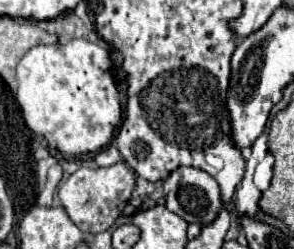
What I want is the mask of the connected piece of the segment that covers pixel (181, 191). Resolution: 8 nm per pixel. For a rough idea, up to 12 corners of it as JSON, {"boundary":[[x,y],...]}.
{"boundary":[[201,169],[165,179],[165,207],[187,223],[211,225],[231,201]]}

